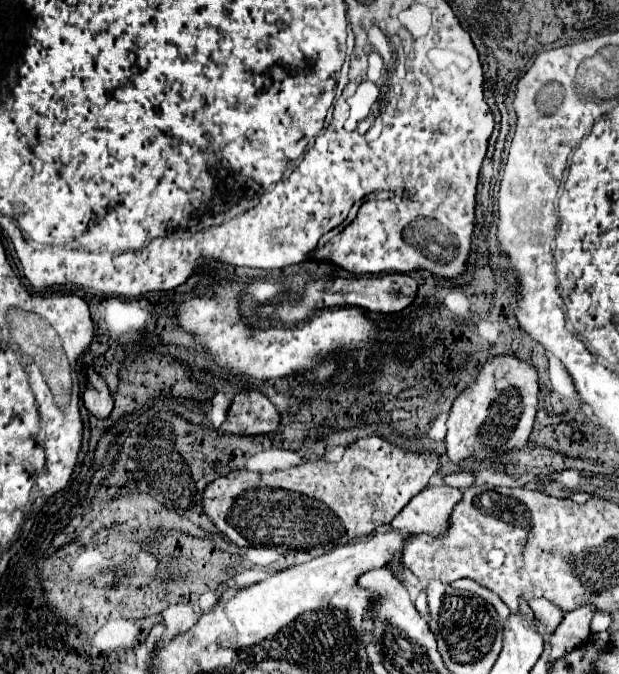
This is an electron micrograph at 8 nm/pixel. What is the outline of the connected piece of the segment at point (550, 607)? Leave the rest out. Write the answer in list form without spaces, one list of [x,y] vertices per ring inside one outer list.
[[[532,600],[530,608],[536,614],[536,618],[546,626],[546,630],[550,630],[550,632],[556,630],[556,626],[564,618],[564,612],[560,612],[552,602],[546,602],[546,600]]]

